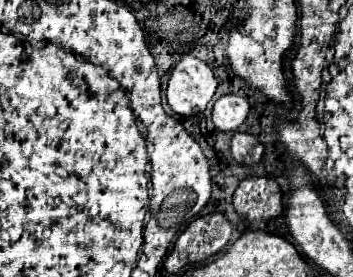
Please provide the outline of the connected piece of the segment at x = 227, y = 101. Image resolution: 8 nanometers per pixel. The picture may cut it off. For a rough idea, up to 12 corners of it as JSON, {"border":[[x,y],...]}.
{"border":[[224,94],[214,102],[212,122],[236,132],[248,116],[248,100]]}

